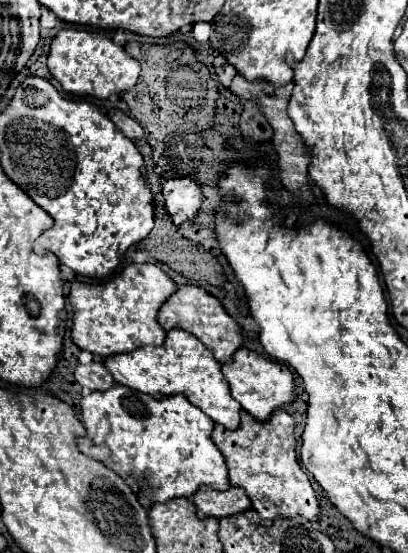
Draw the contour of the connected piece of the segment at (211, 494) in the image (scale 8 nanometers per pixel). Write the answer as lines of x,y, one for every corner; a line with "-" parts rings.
202,486
196,492
196,508
198,508
198,516
200,518
226,518
232,514
240,514
246,510
252,510
250,498
246,496
246,492
242,488
234,488
230,486
226,492
216,492
208,486

